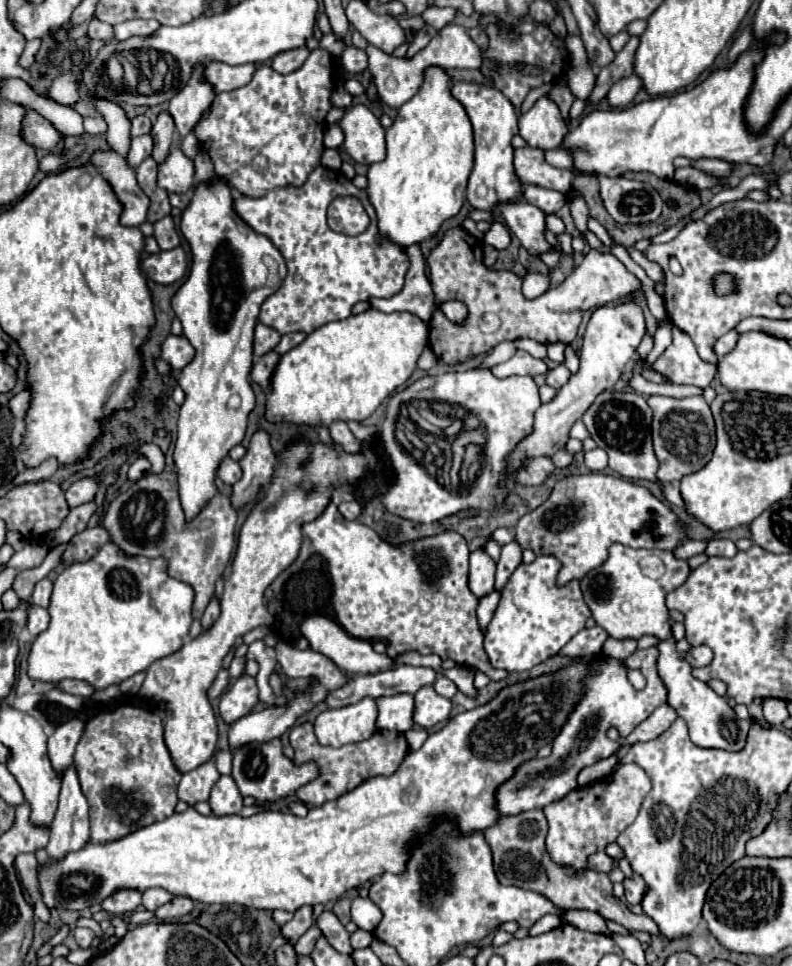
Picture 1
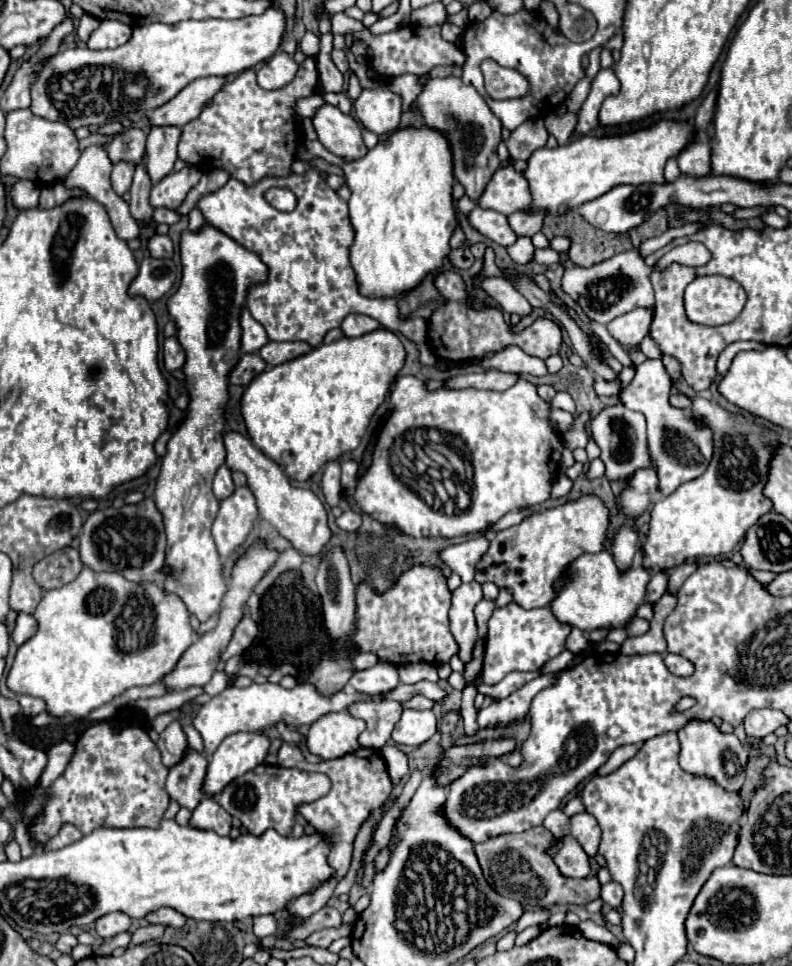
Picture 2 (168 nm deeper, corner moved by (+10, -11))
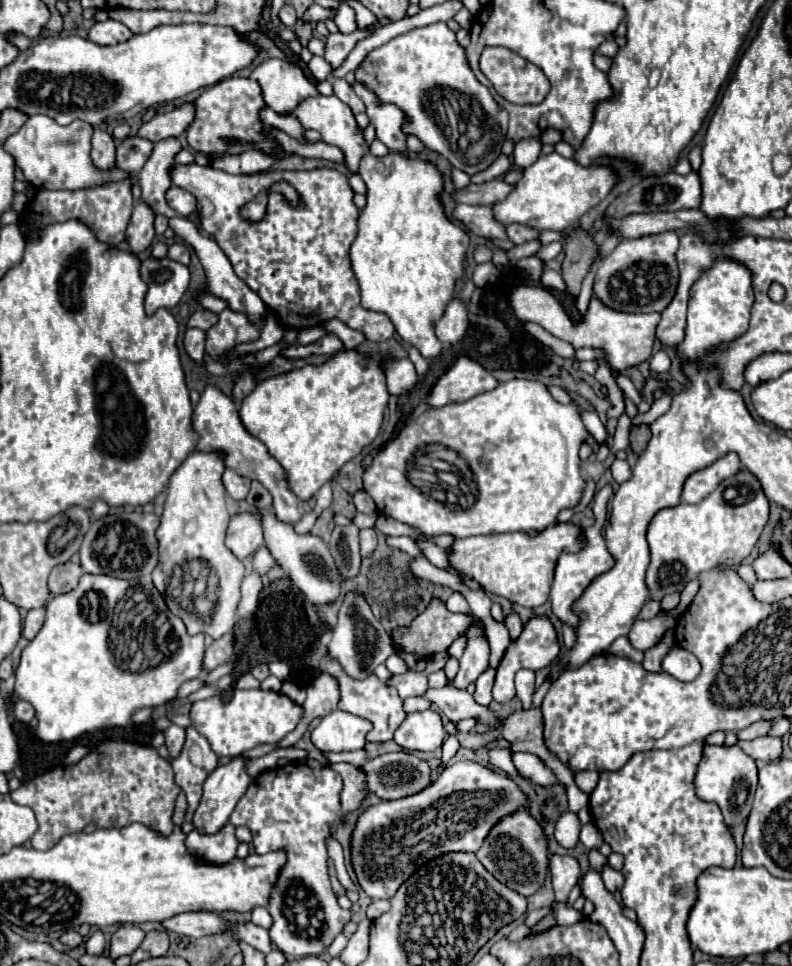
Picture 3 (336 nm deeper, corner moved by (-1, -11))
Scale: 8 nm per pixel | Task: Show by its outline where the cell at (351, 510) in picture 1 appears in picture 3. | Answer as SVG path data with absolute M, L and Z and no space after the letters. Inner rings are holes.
M360 530L360 554L362 558L372 558L376 550L376 532L370 530Z

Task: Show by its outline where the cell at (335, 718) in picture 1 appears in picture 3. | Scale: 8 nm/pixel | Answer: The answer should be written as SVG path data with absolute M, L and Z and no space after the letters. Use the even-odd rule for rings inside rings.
M334 710L320 720L310 738L320 752L350 752L364 748L364 738L370 730L372 724L368 720L342 710Z

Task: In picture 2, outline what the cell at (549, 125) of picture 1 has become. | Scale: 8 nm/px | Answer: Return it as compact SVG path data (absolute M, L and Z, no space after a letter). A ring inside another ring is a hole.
M537 118L537 120L527 120L519 128L515 128L505 144L507 144L513 160L529 160L529 156L535 150L539 150L547 144L547 136L549 136L549 132L543 126L543 118ZM521 142L527 144L525 150L519 148Z

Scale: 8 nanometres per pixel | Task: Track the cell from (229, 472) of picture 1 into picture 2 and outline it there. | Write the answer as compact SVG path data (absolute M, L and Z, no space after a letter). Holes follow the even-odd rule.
M221 466L213 478L213 492L215 492L217 500L227 498L233 490L235 490L235 486L231 480L231 470L227 466Z

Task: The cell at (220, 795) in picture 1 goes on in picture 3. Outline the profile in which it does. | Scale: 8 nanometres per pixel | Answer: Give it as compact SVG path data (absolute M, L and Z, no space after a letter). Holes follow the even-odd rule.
M226 824L218 834L204 836L196 830L192 830L186 836L188 850L192 856L200 856L204 864L228 864L236 856L238 840L234 836L234 826Z

